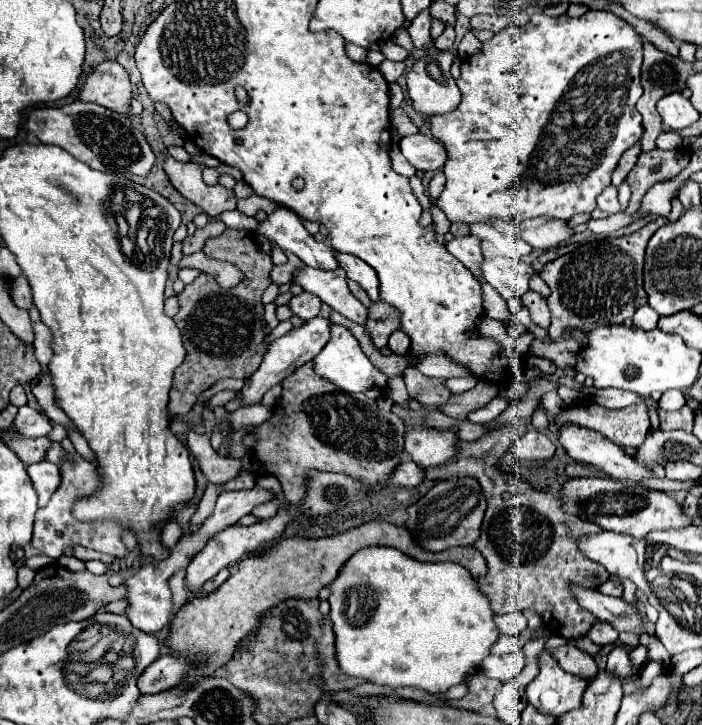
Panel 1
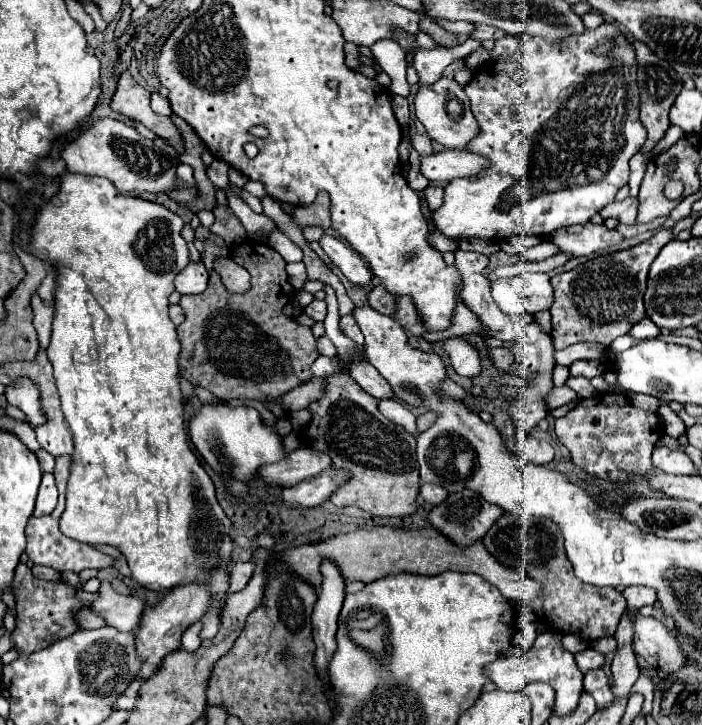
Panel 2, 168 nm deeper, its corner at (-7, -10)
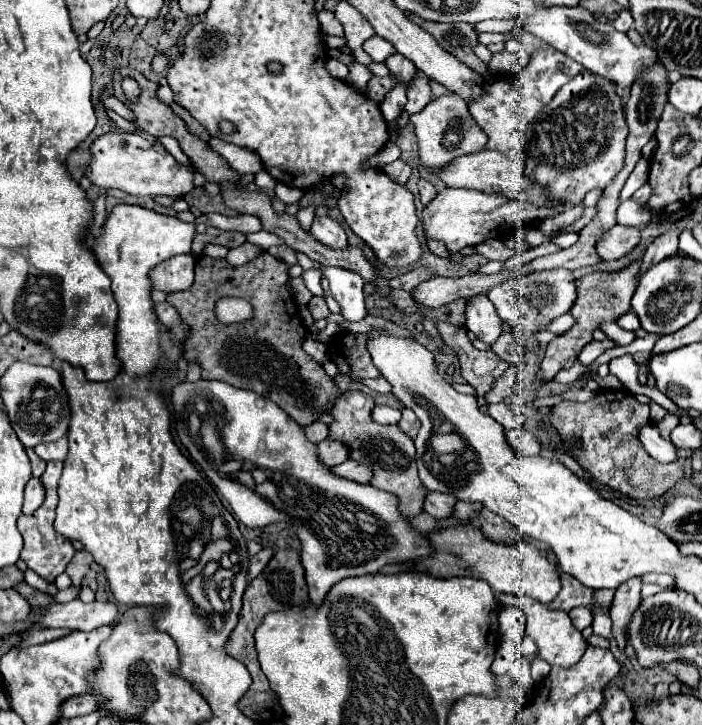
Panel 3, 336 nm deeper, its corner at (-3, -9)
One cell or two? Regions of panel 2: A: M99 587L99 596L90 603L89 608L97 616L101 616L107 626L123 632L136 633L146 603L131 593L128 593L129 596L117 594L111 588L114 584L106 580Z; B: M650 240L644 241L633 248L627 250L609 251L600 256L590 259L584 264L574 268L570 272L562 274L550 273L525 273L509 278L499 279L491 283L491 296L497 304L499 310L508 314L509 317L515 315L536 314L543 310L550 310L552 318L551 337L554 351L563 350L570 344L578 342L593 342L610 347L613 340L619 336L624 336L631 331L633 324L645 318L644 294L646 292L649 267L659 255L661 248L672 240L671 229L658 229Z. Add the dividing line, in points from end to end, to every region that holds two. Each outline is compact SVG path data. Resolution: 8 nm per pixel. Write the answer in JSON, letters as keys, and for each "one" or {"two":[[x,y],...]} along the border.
{"A":"one","B":{"two":[[551,274],[550,284],[553,289],[553,301],[550,309]]}}

